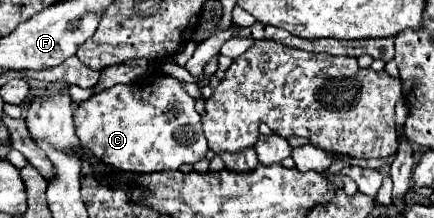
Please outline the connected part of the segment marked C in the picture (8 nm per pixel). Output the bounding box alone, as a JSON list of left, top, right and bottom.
[74,73,208,171]

